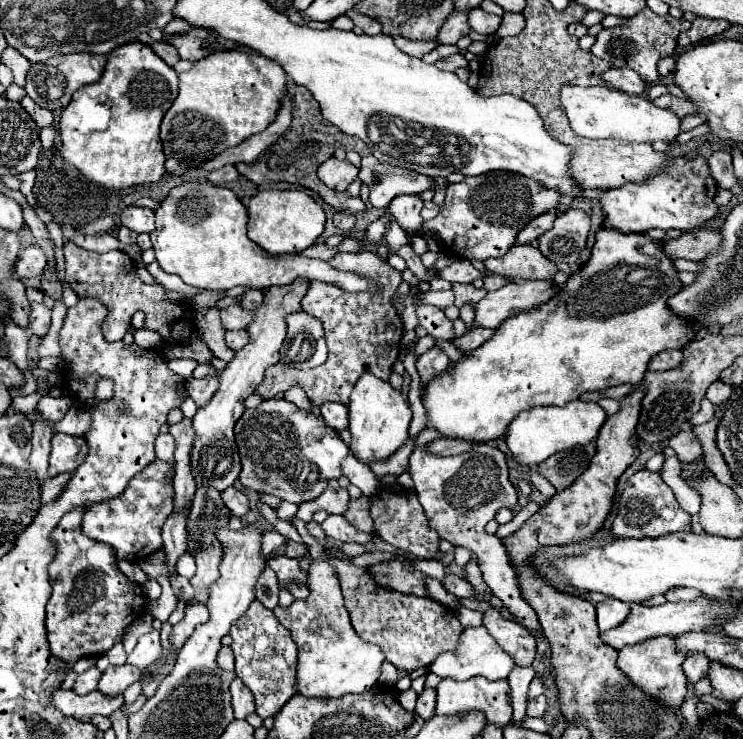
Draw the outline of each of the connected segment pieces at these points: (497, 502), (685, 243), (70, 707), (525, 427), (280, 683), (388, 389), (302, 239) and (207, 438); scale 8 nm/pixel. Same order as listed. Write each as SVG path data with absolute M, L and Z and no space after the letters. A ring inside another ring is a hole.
M475 445L471 451L455 457L437 457L425 453L423 447L417 447L409 459L409 473L419 491L419 501L425 509L429 525L439 533L441 539L451 541L453 545L463 545L479 557L479 569L483 581L489 585L495 597L515 615L515 621L525 625L533 635L539 635L539 621L529 603L521 597L515 567L509 565L509 557L503 541L497 535L489 535L485 525L497 515L501 507L513 509L517 505L517 493L509 481L505 455L491 445Z
M693 229L685 231L679 239L665 239L661 243L665 255L669 259L689 259L689 261L701 261L711 249L719 245L719 231L717 229Z
M55 691L51 703L67 717L77 717L79 721L91 721L93 715L113 715L123 705L123 697L101 697L101 693L91 691L87 695L77 695L73 691Z
M569 401L563 407L533 407L527 411L521 411L515 421L507 427L505 441L513 455L513 459L519 465L535 467L543 463L547 457L551 457L557 451L571 449L575 445L585 445L593 441L605 421L605 411L597 403L585 403L585 401Z
M253 601L241 619L231 625L229 631L235 653L235 673L255 695L255 713L261 719L275 717L281 707L297 693L297 643L289 629L285 629L273 611L259 601Z
M365 373L355 383L347 407L349 407L351 451L359 461L371 463L371 461L387 459L405 443L411 423L411 407L405 399L405 389L395 389L389 381Z
M263 189L249 201L247 235L271 255L301 253L311 247L325 231L323 207L303 189Z
M293 281L287 287L271 287L265 293L265 303L255 309L257 317L253 319L253 325L249 325L249 335L251 341L235 351L235 357L227 363L227 369L219 373L221 385L217 393L211 397L211 401L197 409L193 417L193 449L191 449L191 473L195 477L197 487L213 487L219 491L225 491L231 487L239 473L241 473L241 461L239 461L239 451L237 443L233 437L233 427L237 419L245 411L245 399L255 393L255 389L261 385L265 369L279 363L279 349L285 337L281 337L281 331L285 331L287 323L285 317L291 313L301 311L301 299L307 293L309 283L307 281Z

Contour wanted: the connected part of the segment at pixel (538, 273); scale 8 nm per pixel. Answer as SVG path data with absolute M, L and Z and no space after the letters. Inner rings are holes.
M513 245L505 257L487 259L485 267L493 275L503 275L509 279L551 279L559 269L553 261L541 255L533 245Z

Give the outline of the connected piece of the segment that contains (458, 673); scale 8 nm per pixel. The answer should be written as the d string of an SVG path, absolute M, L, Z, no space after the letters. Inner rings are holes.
M481 625L477 629L465 629L463 635L461 635L461 647L457 651L441 653L435 659L435 663L429 667L429 671L439 675L439 677L451 677L451 679L457 679L457 681L465 681L465 679L471 679L471 677L477 677L477 675L483 675L491 681L499 681L499 679L507 679L509 673L513 671L513 667L515 667L513 657L509 653L505 653L499 647L499 643Z

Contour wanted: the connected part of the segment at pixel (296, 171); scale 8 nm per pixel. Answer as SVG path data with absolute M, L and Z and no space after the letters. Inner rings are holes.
M295 87L295 107L293 107L293 121L291 127L279 137L275 145L271 145L265 153L255 163L237 163L237 171L247 177L253 183L267 183L267 181L287 181L287 183L297 183L303 185L311 191L315 191L327 205L331 205L335 211L347 211L347 213L361 213L365 211L365 203L357 197L351 197L349 193L339 193L329 187L325 187L317 179L317 167L325 163L329 157L333 157L333 151L337 147L343 149L359 149L359 139L345 135L341 129L331 125L321 117L319 103L313 99L309 89L305 87ZM319 125L319 129L315 129Z

